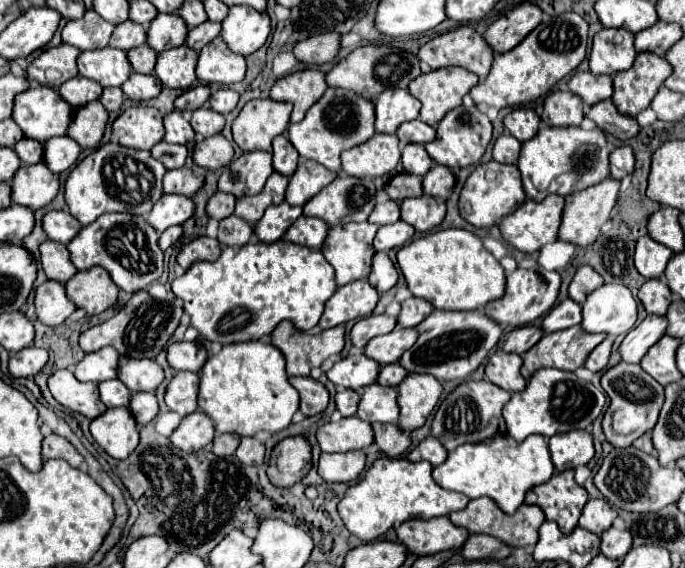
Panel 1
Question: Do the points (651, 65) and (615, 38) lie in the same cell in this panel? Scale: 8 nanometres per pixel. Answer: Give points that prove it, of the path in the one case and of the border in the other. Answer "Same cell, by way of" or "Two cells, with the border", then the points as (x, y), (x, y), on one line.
Two cells, with the border (613, 77), (617, 72), (622, 72), (623, 70), (629, 69), (633, 65), (633, 62), (635, 61), (635, 58), (637, 57), (638, 53)

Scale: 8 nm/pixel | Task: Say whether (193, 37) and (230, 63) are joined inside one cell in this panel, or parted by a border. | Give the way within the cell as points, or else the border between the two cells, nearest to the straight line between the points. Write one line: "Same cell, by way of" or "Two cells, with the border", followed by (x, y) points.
Two cells, with the border (198, 53), (207, 44), (209, 44), (209, 42), (212, 42), (215, 38), (220, 37)

